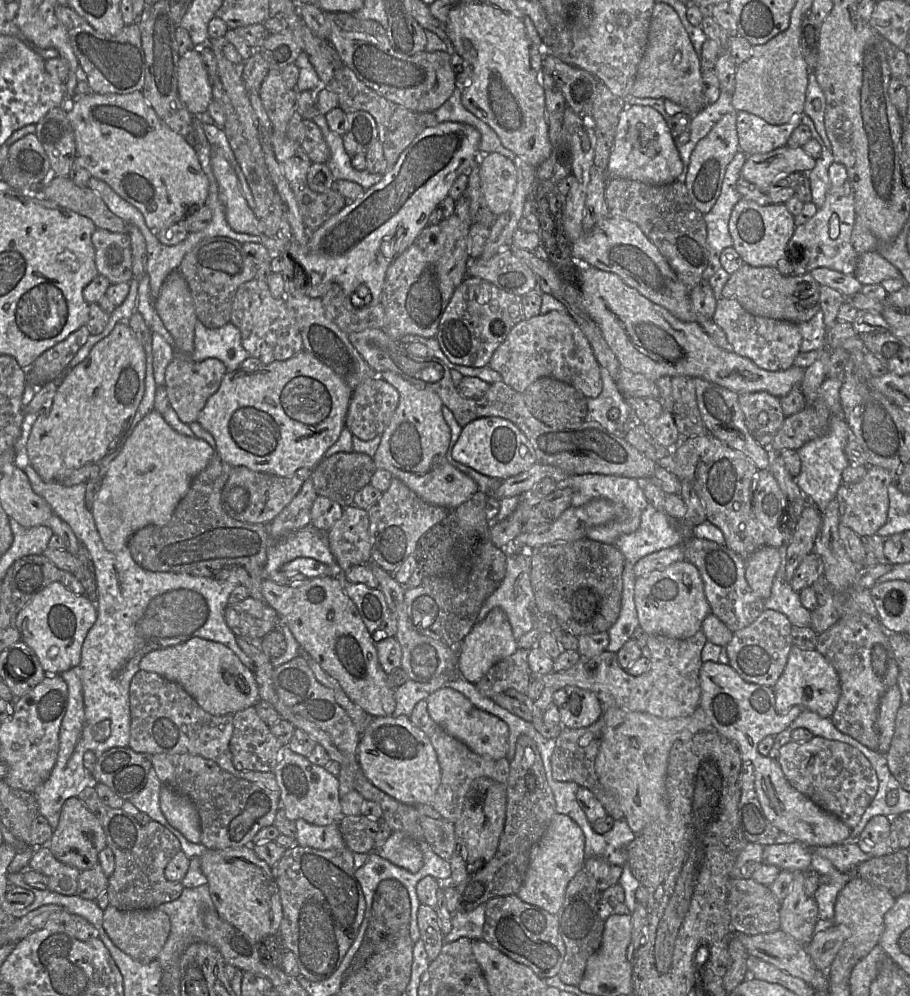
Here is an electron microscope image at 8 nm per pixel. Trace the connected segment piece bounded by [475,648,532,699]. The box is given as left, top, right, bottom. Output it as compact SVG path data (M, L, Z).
M518 648L512 655L502 659L475 683L480 694L487 698L514 689L526 694L531 683L528 666L529 649Z

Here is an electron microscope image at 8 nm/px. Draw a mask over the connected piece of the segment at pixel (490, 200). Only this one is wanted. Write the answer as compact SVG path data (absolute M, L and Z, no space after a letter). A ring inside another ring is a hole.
M499 153L481 155L479 176L486 202L495 216L506 212L517 185L517 169L514 162Z

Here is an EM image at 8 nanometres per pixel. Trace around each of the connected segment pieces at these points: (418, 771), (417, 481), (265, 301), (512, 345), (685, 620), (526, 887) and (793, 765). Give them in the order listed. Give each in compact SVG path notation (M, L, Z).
M407 716L375 717L360 736L357 761L375 787L406 805L430 805L441 783L441 769L430 739Z
M392 371L378 375L397 389L400 398L373 457L376 467L389 471L425 502L454 511L479 488L471 477L451 465L446 458L451 430L443 417L442 400L434 391L417 387Z
M253 279L239 287L232 304L231 322L241 332L243 347L264 365L287 360L303 351L297 320L285 296L274 297L262 281Z
M559 311L539 314L530 319L524 318L517 323L494 352L489 366L502 376L506 385L522 394L534 381L543 377L555 378L570 384L586 398L596 398L603 390L601 367L595 358L588 339L570 314Z
M682 560L661 571L636 578L634 602L639 625L647 635L661 634L687 639L701 630L704 618L712 613L704 593L701 575L692 563Z
M555 813L541 837L530 852L529 866L517 896L525 903L557 914L565 900L569 882L583 869L585 863L585 836L570 817Z
M814 736L804 742L790 741L776 757L789 783L826 812L853 829L877 794L879 781L870 761L855 747Z

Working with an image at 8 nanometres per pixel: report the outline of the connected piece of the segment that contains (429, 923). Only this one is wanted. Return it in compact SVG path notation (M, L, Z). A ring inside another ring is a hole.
M421 904L417 916L420 939L429 961L433 961L440 954L444 945L444 936L441 932L439 919L434 908Z

